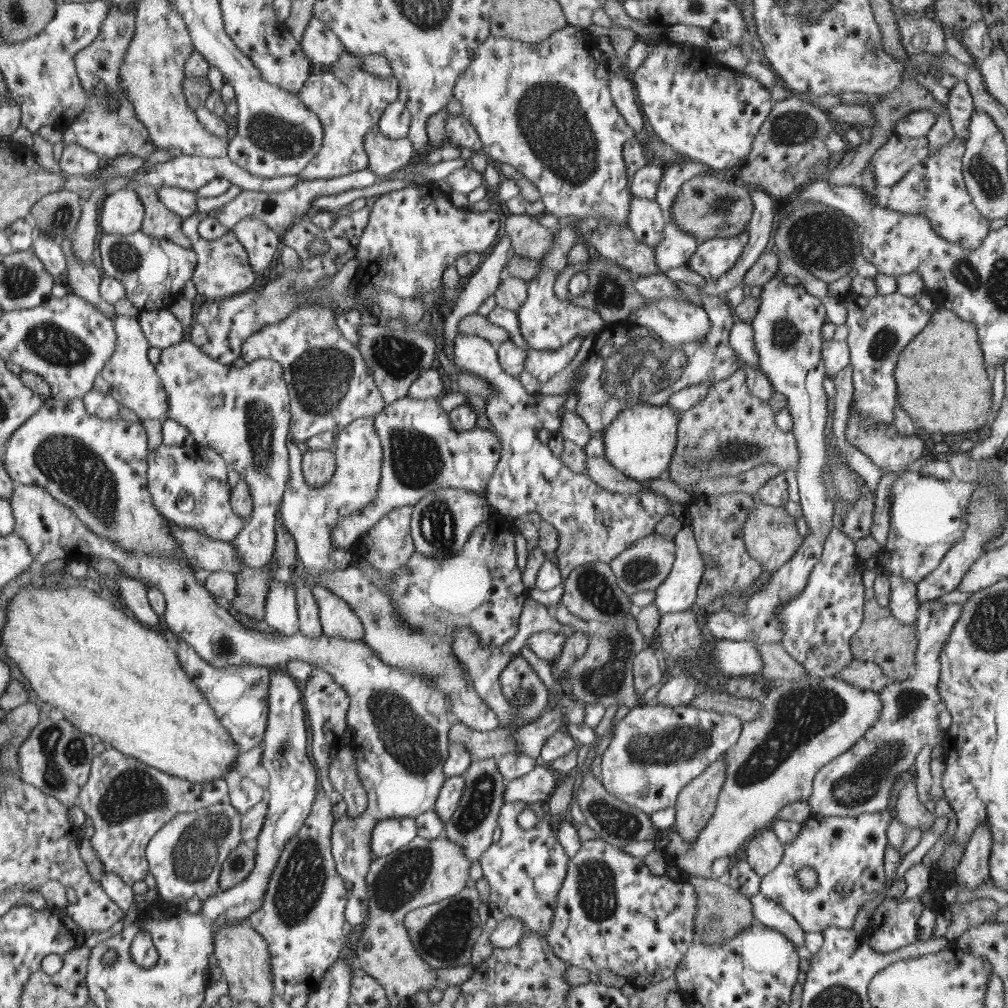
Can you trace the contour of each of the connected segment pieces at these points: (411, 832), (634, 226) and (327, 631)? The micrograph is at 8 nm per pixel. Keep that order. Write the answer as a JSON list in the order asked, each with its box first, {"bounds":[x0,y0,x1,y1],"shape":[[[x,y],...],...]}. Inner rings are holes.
[{"bounds":[371,817,417,859],"shape":[[[394,817],[381,820],[373,828],[371,854],[374,859],[385,858],[394,852],[400,851],[403,847],[407,848],[412,840],[417,838],[417,821],[412,817]]]},{"bounds":[628,198,667,248],"shape":[[[634,198],[628,224],[638,242],[652,248],[656,247],[662,239],[662,229],[667,220],[655,199]]]},{"bounds":[312,586,365,640],"shape":[[[312,586],[312,594],[320,606],[319,619],[323,635],[345,640],[361,640],[365,626],[350,604],[323,587]]]}]

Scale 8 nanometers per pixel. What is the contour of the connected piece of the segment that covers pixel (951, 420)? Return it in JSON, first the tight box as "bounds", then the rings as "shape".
{"bounds":[895,307,992,433],"shape":[[[940,307],[900,352],[895,369],[897,403],[927,433],[976,433],[992,418],[992,386],[984,364],[977,326]]]}

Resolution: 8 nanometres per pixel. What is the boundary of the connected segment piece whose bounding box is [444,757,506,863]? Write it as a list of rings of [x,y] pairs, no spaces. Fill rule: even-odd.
[[[497,758],[478,759],[472,761],[466,770],[466,788],[462,793],[461,802],[448,823],[445,823],[444,836],[451,842],[458,844],[471,861],[480,860],[481,855],[492,846],[492,838],[497,818],[504,806],[506,782],[498,768]]]

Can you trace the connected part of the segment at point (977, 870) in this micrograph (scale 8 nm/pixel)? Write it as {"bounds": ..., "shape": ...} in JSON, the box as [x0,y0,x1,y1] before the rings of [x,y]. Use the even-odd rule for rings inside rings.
{"bounds":[955,821,992,891],"shape":[[[986,821],[974,829],[972,837],[965,848],[963,860],[955,869],[958,879],[957,891],[966,886],[970,889],[979,888],[989,875],[989,857],[992,847],[992,829]]]}

